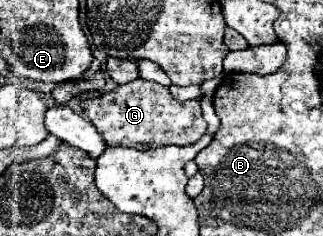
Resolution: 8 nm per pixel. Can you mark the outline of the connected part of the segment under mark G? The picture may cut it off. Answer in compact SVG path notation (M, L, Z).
M136 78L128 84L116 86L102 96L80 100L80 106L88 120L98 128L108 146L126 146L126 148L158 148L158 146L188 146L200 140L206 132L206 122L202 118L200 102L176 102L166 86L152 84L148 80Z

